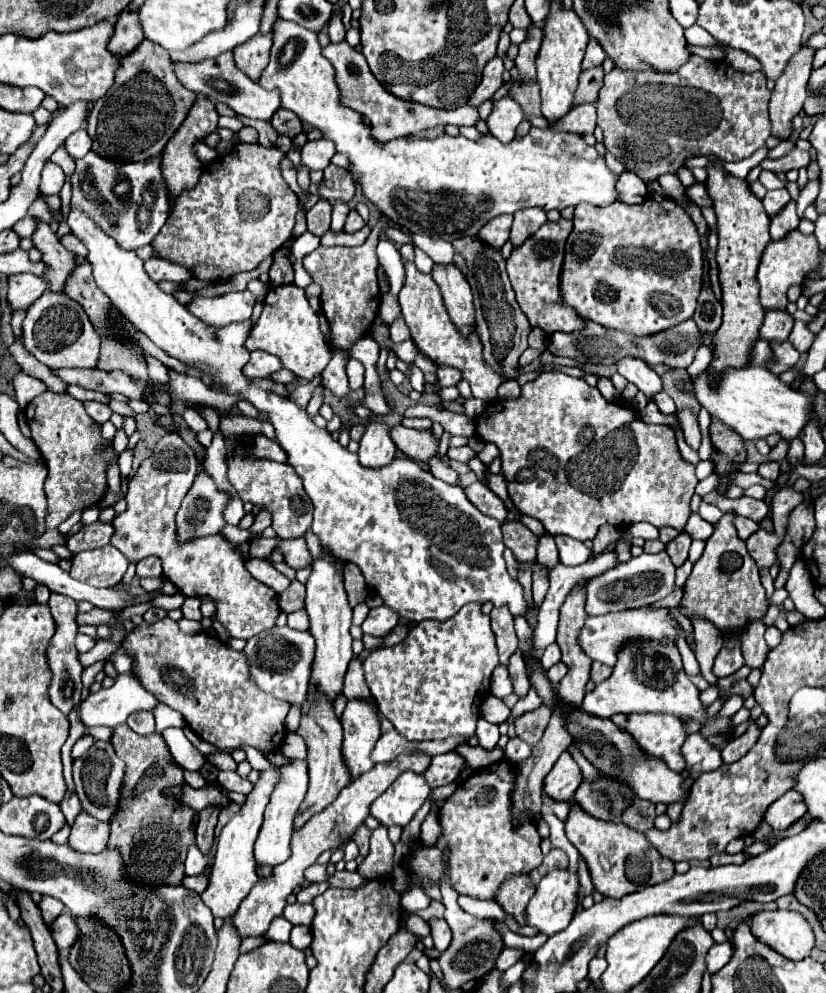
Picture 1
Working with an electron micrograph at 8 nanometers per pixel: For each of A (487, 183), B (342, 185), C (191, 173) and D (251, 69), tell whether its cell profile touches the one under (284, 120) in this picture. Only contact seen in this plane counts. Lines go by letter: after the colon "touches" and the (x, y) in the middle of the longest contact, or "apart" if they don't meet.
A: touches (293, 112)
B: apart
C: apart
D: apart

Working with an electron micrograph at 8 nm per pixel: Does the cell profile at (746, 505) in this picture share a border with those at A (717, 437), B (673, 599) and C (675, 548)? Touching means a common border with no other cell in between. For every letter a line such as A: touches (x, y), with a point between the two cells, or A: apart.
A: touches (720, 493)
B: apart
C: apart

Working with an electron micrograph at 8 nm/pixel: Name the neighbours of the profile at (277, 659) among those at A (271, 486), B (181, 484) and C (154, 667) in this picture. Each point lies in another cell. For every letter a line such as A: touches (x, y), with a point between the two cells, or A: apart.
A: apart
B: touches (261, 632)
C: touches (257, 683)

